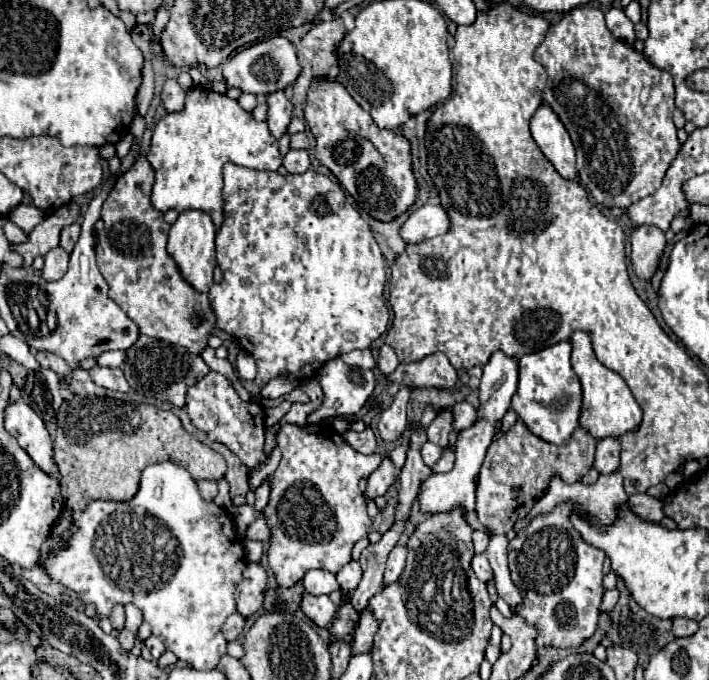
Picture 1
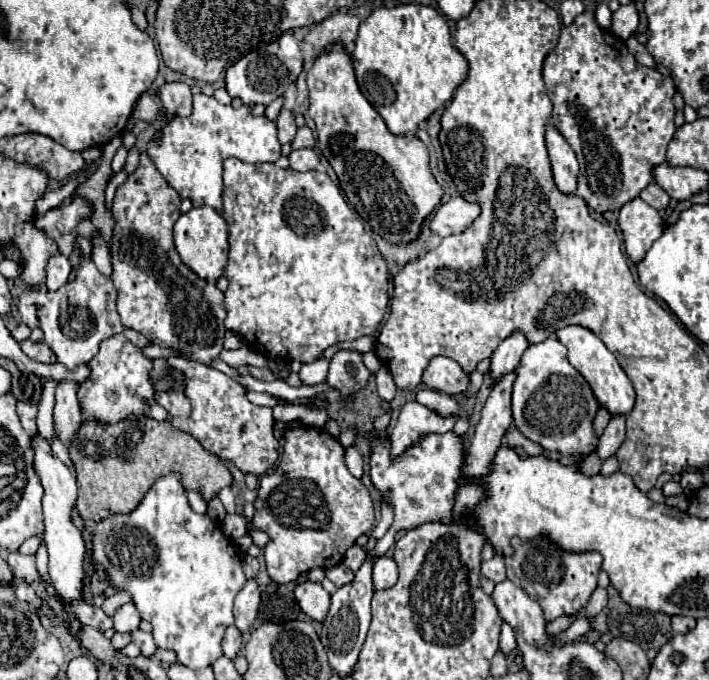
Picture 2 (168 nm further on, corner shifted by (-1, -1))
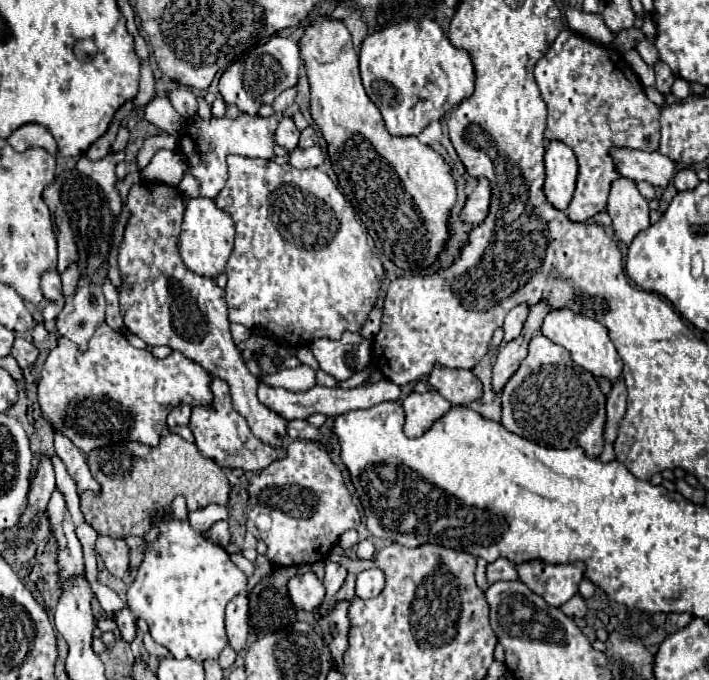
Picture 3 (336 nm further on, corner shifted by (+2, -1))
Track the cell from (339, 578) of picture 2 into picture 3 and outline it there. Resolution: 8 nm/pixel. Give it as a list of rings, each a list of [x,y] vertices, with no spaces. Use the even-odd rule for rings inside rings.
[[[327,561],[327,565],[325,565],[325,579],[323,579],[327,597],[333,597],[333,595],[339,591],[339,587],[341,587],[343,581],[345,581],[345,577],[347,577],[347,571],[345,571],[339,563]]]

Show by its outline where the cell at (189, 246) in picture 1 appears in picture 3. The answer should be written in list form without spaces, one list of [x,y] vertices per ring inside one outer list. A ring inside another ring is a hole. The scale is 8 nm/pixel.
[[[193,197],[185,199],[185,215],[181,225],[179,237],[179,253],[185,267],[201,277],[217,279],[227,265],[227,259],[233,251],[233,237],[235,237],[235,223],[231,215],[215,205],[213,199],[207,197]]]

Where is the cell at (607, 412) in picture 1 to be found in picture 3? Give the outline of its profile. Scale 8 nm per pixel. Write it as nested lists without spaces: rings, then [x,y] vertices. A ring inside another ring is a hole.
[[[567,307],[551,309],[545,317],[545,321],[543,321],[541,333],[545,337],[549,337],[551,341],[563,345],[571,353],[571,359],[579,367],[591,371],[595,377],[607,377],[607,379],[611,379],[611,383],[615,381],[615,377],[621,377],[623,361],[617,355],[617,349],[615,349],[613,341],[609,339],[609,333],[607,333],[605,325],[601,325],[599,321],[595,321],[595,319],[583,315],[583,313],[575,313]]]

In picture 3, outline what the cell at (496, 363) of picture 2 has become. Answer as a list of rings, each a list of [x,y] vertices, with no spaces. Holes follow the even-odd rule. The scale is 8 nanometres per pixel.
[[[525,303],[513,307],[513,309],[507,313],[505,325],[503,325],[503,329],[505,329],[505,341],[511,341],[511,339],[515,339],[515,337],[521,333],[523,321],[527,319],[527,313],[529,313],[529,309],[527,309]]]

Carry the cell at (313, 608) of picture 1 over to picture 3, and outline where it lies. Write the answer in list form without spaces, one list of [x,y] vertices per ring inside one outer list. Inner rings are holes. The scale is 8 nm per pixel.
[[[307,571],[305,575],[295,575],[287,587],[293,603],[305,611],[315,611],[325,599],[323,583],[313,571]]]

